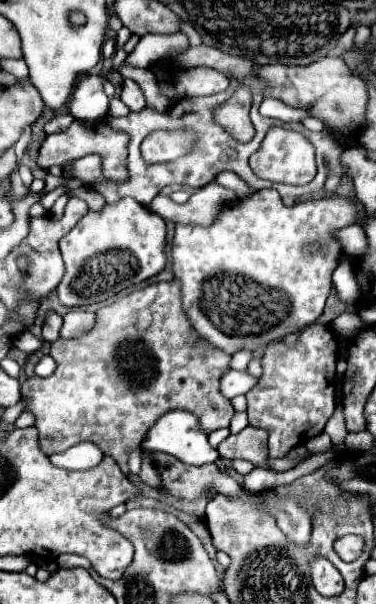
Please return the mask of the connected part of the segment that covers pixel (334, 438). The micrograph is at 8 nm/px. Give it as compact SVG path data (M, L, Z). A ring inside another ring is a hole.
M336 394L336 408L328 423L324 428L324 432L327 433L333 445L343 445L347 431L345 427L343 409L340 407L340 396Z

